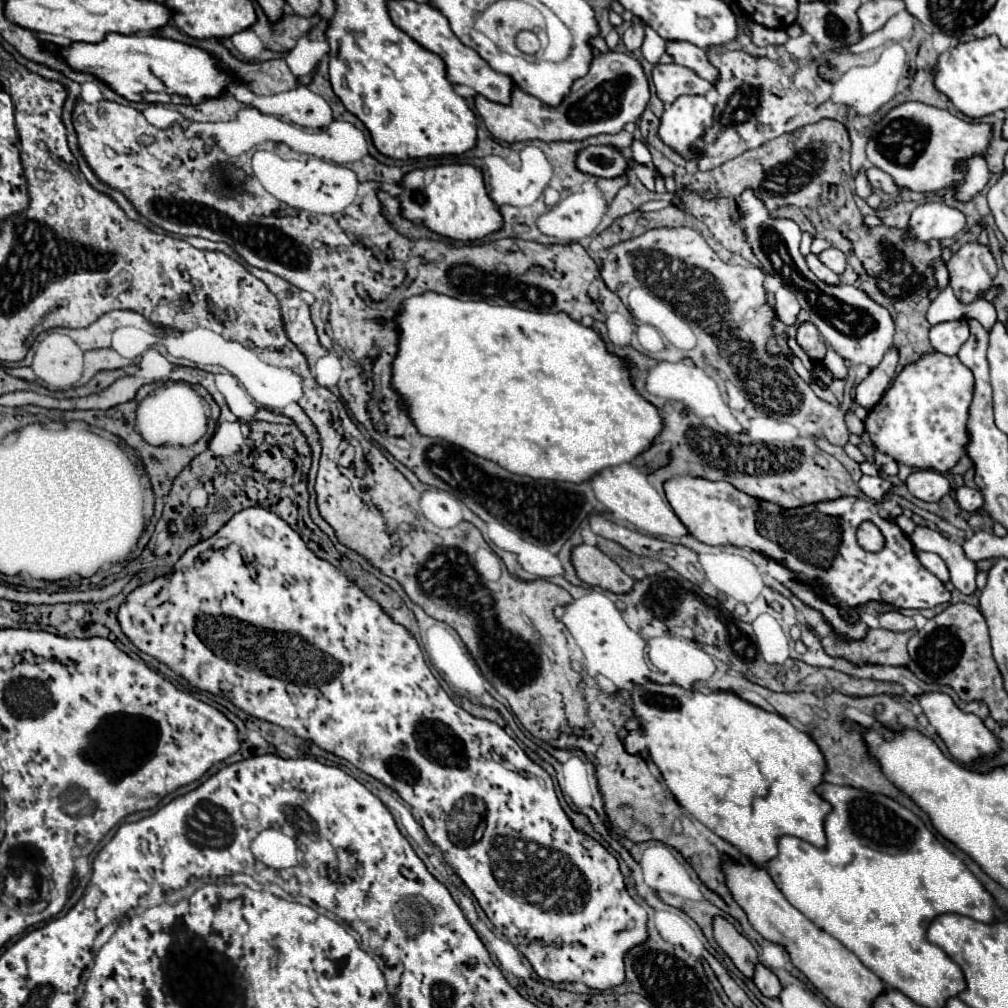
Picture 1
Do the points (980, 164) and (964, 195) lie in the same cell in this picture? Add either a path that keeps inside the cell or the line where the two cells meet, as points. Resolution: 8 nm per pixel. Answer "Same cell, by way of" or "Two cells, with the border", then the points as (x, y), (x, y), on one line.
Same cell, by way of (975, 180)

